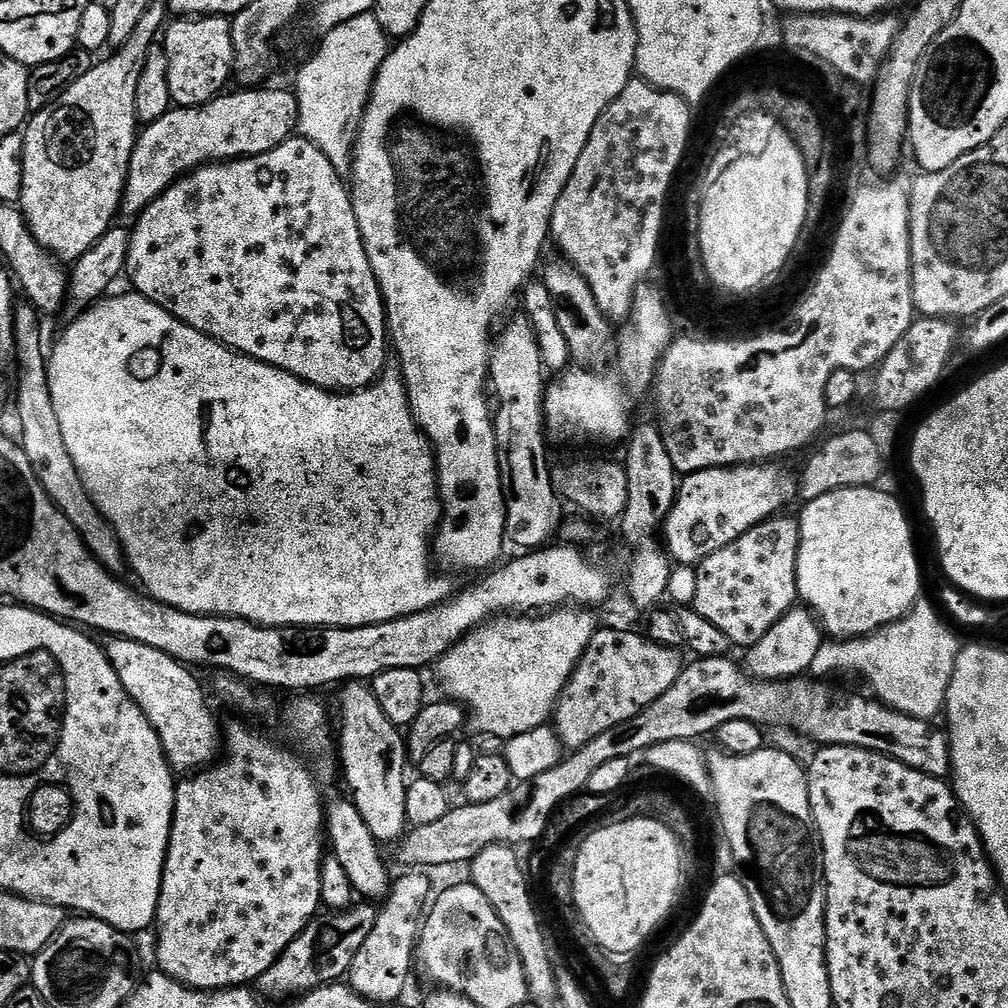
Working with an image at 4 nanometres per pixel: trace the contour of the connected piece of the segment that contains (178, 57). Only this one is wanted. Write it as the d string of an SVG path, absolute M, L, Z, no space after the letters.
M201 16L173 19L163 33L162 45L169 60L168 77L173 105L197 108L200 104L216 99L229 87L228 79L230 81L233 79L236 60L232 41L232 21L229 17Z

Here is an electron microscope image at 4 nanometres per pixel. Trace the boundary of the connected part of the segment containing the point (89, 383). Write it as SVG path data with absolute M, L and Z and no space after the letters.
M132 290L132 291L129 291L129 293L130 293L130 294L129 294L129 296L115 296L115 294L112 294L112 295L109 295L109 296L108 296L108 297L107 297L107 298L104 298L104 299L101 299L101 300L100 300L100 301L99 301L99 302L97 302L97 303L95 303L95 304L93 304L93 305L91 305L91 307L89 307L89 308L88 308L88 309L87 309L87 310L84 310L84 311L81 311L81 312L80 312L80 313L79 313L79 315L77 315L77 316L80 316L80 317L78 317L78 318L77 318L77 320L76 320L76 321L74 321L74 322L73 322L73 324L72 324L72 325L70 325L70 326L69 326L69 328L68 328L68 329L66 329L66 330L65 330L65 332L64 332L64 333L62 333L62 334L61 334L61 336L60 336L60 341L58 341L58 342L57 342L57 344L56 344L56 345L54 345L54 346L53 346L53 348L52 348L52 345L51 345L51 348L50 348L50 355L49 355L49 356L48 356L48 377L49 377L49 378L50 378L50 398L54 398L54 411L55 411L55 412L56 412L56 413L57 413L57 414L58 414L58 422L59 422L59 424L61 424L61 426L62 426L62 439L64 439L64 440L65 440L65 441L66 441L66 450L70 450L70 458L74 458L74 466L75 466L75 467L76 467L76 469L77 469L77 470L78 470L78 474L79 474L79 475L80 475L80 477L81 477L81 478L82 478L82 486L86 486L86 490L87 490L87 491L88 491L88 494L89 494L89 496L90 496L90 498L91 498L91 499L92 499L92 502L93 502L93 504L94 504L94 506L95 506L95 507L96 507L96 509L97 509L97 511L99 511L99 512L100 512L100 513L101 513L101 515L103 515L103 516L104 516L104 518L105 518L105 520L107 520L107 521L108 521L108 523L109 523L109 524L111 524L111 525L112 525L112 528L113 528L113 530L114 530L114 531L115 531L115 532L116 532L116 536L117 536L117 538L119 538L119 540L120 540L120 543L121 543L121 544L123 544L123 546L124 546L124 554L125 554L125 556L127 556L127 558L128 558L128 566L129 566L129 569L131 569L131 571L132 571L132 572L133 572L133 573L134 573L134 572L135 572L135 571L136 571L136 576L137 576L137 578L138 578L138 579L140 579L140 580L141 580L141 582L142 582L142 583L144 583L144 588L145 588L145 589L144 589L144 588L143 588L143 591L144 591L144 592L145 592L145 593L147 593L147 595L148 595L148 596L149 596L149 597L151 597L151 599L153 599L153 600L157 600L157 601L158 601L158 602L159 602L159 604L165 604L165 605L166 605L166 606L170 606L170 607L171 607L171 608L177 608L177 609L178 609L178 610L182 610L182 611L183 611L183 612L189 612L189 613L190 613L190 614L194 614L194 615L195 615L195 616L233 616L233 617L234 617L234 618L238 618L238 619L239 619L239 620L249 620L249 621L250 621L250 622L251 622L251 624L258 624L258 625L260 625L260 627L262 627L262 628L357 628L357 627L358 627L358 626L370 626L370 625L371 625L371 624L377 624L377 623L378 623L378 622L390 622L390 621L391 621L391 620L397 620L397 619L398 619L398 618L402 618L402 617L403 617L403 616L409 616L409 615L410 615L410 614L414 614L414 613L415 613L415 612L421 612L421 611L422 611L422 610L426 610L426 609L427 609L427 608L433 608L433 607L434 607L434 605L435 605L435 604L442 604L442 603L444 603L444 601L445 601L445 600L447 600L447 599L448 599L448 597L449 597L449 596L451 596L451 595L453 595L453 592L454 592L454 587L453 587L453 588L452 588L452 584L451 584L451 582L450 582L450 581L448 581L448 580L451 580L451 579L449 579L449 577L448 577L448 576L447 576L447 575L444 575L444 574L439 574L439 575L440 575L440 576L435 576L435 574L434 574L434 573L432 573L432 572L428 572L428 560L429 560L429 564L430 564L430 534L432 534L432 533L435 533L435 531L436 531L436 529L437 529L437 528L439 528L439 526L440 526L440 517L441 517L441 515L442 515L442 513L441 513L441 510L440 510L440 493L439 493L439 491L438 491L438 489L437 489L437 487L436 487L436 457L435 457L435 455L434 455L434 453L433 453L433 451L432 451L432 446L431 446L431 443L430 443L430 440L429 440L429 437L428 437L428 436L427 436L427 435L425 435L425 433L423 433L423 432L421 432L421 430L420 430L420 426L419 426L419 424L417 424L417 422L416 422L416 420L415 420L415 419L414 419L414 417L412 417L412 407L411 407L411 406L410 406L410 402L409 402L409 401L408 401L408 391L407 391L407 390L406 390L406 386L405 386L405 385L404 385L404 378L403 378L403 376L401 376L401 375L400 375L400 370L399 370L399 367L396 367L396 366L388 366L388 367L385 367L385 369L384 369L384 371L383 371L383 372L381 372L381 374L380 374L380 378L379 378L379 380L375 380L375 381L374 381L374 382L373 382L373 384L369 384L369 385L368 385L368 387L367 387L367 388L360 388L360 389L358 389L358 391L356 391L356 392L342 392L342 393L338 393L338 392L327 392L327 391L326 391L326 389L324 389L324 388L319 388L319 387L318 387L318 386L314 386L314 385L313 385L313 384L307 384L307 383L306 383L306 381L305 381L305 380L300 380L300 379L299 379L299 378L298 378L298 377L297 377L297 376L295 376L295 375L294 375L294 374L290 374L290 373L289 373L289 372L283 372L283 371L282 371L282 369L280 369L280 368L275 368L275 367L274 367L274 366L270 366L270 365L269 365L269 364L267 364L267 363L266 363L266 362L262 362L262 361L261 361L261 360L255 360L255 359L254 359L254 358L250 358L250 357L249 357L249 356L244 356L244 355L242 355L242 354L241 354L241 352L234 352L234 351L232 351L232 349L231 349L231 348L228 348L228 347L226 347L226 346L225 346L225 345L224 345L224 344L220 344L220 343L219 343L219 342L217 342L217 340L211 340L211 339L210 339L210 338L209 338L209 336L207 336L207 335L206 335L206 334L202 334L202 333L201 333L201 332L199 332L199 331L198 331L198 330L194 330L194 329L193 329L193 328L191 328L191 327L190 327L190 326L186 326L186 325L185 325L185 324L184 324L184 323L182 323L182 322L181 322L181 320L179 320L179 319L178 319L178 318L174 318L174 317L173 317L173 316L172 316L172 315L170 315L170 314L169 314L169 313L168 313L168 312L167 312L167 311L166 311L166 310L165 310L165 309L164 309L164 308L163 308L163 307L162 307L162 306L158 306L158 305L157 305L157 304L155 304L155 303L154 303L154 302L150 302L150 301L149 301L149 300L147 300L147 299L146 299L146 298L145 298L145 296L141 296L141 295L140 295L140 293L139 293L139 292L137 292L137 291L135 291L135 290Z

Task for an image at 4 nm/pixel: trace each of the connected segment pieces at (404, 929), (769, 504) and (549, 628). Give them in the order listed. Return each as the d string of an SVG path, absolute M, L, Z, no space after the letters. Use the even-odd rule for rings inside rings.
M408 870L404 874L397 884L395 881L391 885L382 907L377 911L374 928L355 955L346 977L347 983L359 996L366 997L376 1006L394 1003L407 990L408 979L412 976L412 960L414 964L418 952L422 913L433 895L432 884L424 877L427 875L423 871Z
M765 462L687 473L679 481L676 501L664 519L662 540L669 557L677 565L695 566L714 554L714 550L730 546L734 538L742 538L746 530L777 515L783 509L780 507L784 504L784 484L776 467L775 463Z
M575 606L549 610L533 618L528 614L505 614L479 624L454 645L446 657L448 672L440 676L445 697L464 705L470 724L484 736L497 736L500 742L526 734L526 730L543 728L553 719L556 700L576 669L590 638L598 630L593 613Z

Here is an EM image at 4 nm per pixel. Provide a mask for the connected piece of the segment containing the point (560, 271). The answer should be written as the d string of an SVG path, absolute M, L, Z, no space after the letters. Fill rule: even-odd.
M556 258L553 264L543 265L542 281L553 299L554 315L562 335L569 344L571 363L580 370L592 370L604 359L609 359L613 351L614 332L608 318L600 311L588 283L582 278L576 267L563 259Z

